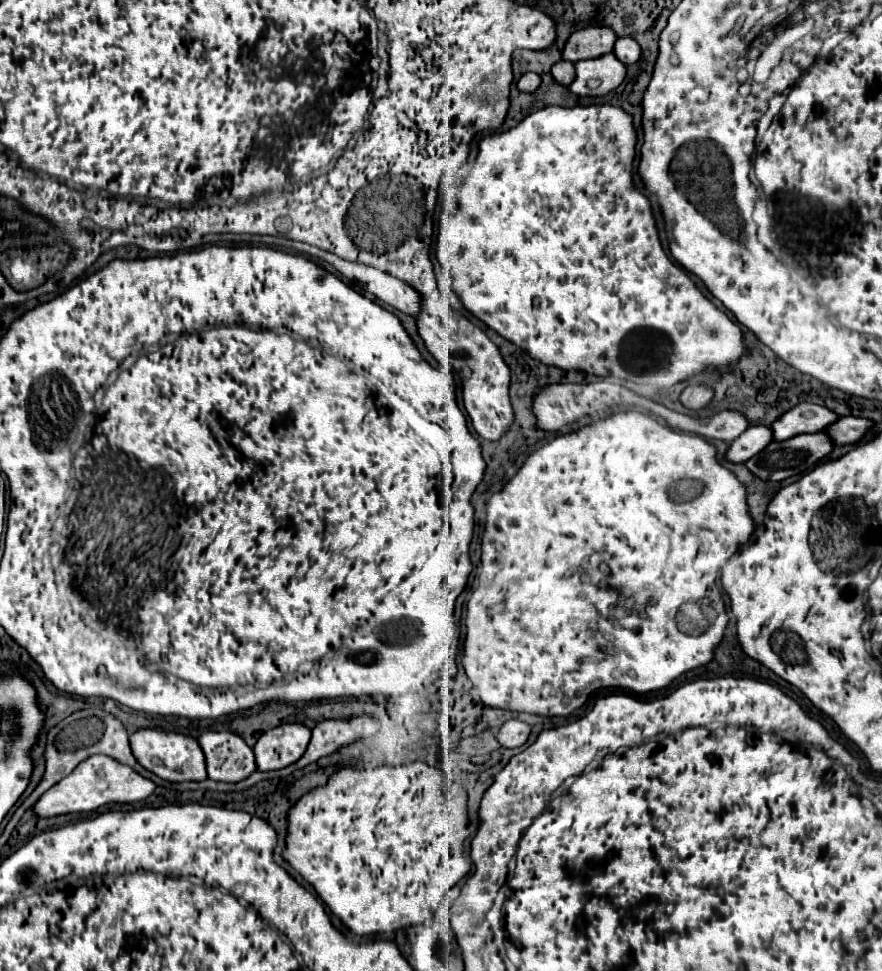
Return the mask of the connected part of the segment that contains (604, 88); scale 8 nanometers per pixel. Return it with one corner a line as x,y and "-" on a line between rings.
604,54
596,60
576,64
576,78
568,86
576,96
606,96
626,78
626,66
614,56

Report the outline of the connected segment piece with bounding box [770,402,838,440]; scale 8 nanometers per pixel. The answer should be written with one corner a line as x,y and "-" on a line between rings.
804,402
784,412
776,422
770,424
770,428
772,428
774,440
786,440
804,432
820,432
836,420
838,416
828,408

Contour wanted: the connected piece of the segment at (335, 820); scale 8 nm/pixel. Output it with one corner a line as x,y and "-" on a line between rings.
412,762
406,766
380,766
374,770
354,770
354,768
342,768
336,772
326,786
310,790
304,798
296,802
296,806
288,812
288,838
286,838
286,850
284,858
290,862
290,866
302,874
306,882
310,882
318,896
324,900
324,904
358,936
368,936
376,932
394,932
398,928
408,928
412,924
424,924
428,922
436,908
440,906
446,890
454,886
460,878
464,878
470,872
470,860
464,856
464,840
468,836
468,808
466,808
466,796
460,786
448,786
448,780
442,772
442,768
432,768
424,762

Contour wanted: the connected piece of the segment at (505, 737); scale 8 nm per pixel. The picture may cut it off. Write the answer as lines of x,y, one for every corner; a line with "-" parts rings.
508,720
500,732
498,732
498,742
504,748
518,748
528,740
530,734
530,726
520,722
520,720

